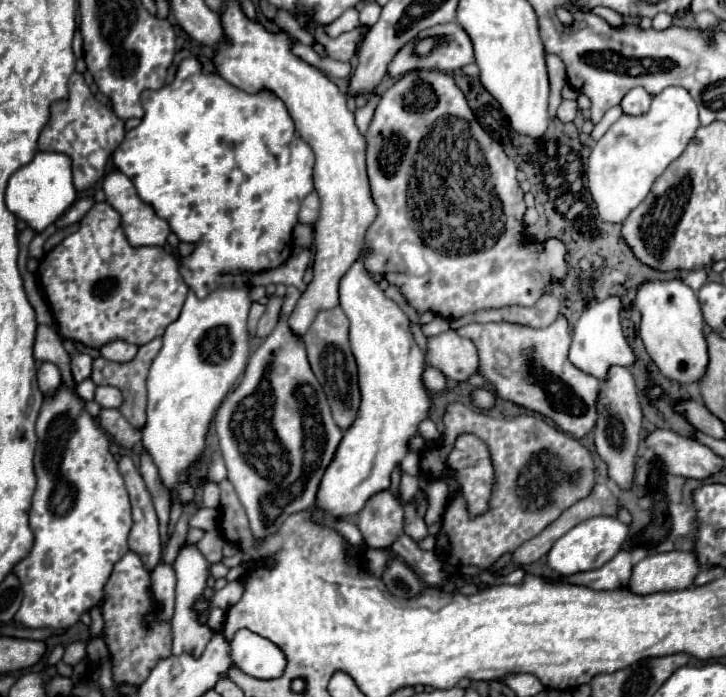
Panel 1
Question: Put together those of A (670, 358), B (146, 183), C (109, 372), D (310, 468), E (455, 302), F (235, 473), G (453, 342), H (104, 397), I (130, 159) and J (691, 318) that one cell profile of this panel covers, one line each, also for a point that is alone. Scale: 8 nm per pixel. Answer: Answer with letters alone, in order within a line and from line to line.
A J
B I
C
D F
E
G
H

